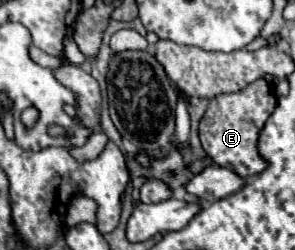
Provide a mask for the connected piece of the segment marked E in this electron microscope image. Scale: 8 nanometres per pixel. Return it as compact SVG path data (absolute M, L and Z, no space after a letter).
M264 79L250 83L246 89L238 93L218 95L210 99L198 129L202 149L218 167L232 167L232 171L242 179L262 173L266 163L260 159L256 143L258 143L258 133L264 127L270 113L274 111L274 107L276 107L276 97Z

